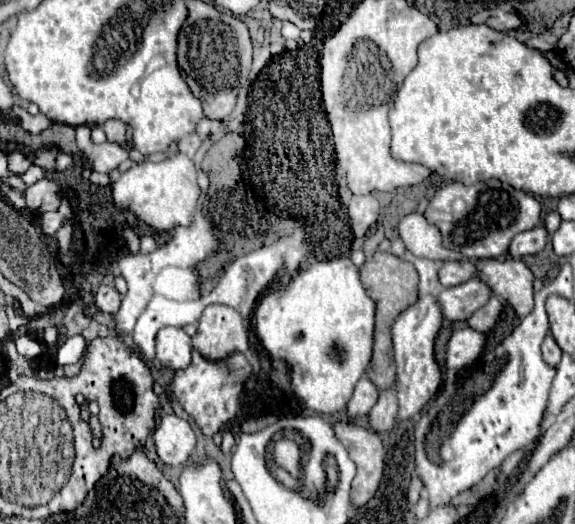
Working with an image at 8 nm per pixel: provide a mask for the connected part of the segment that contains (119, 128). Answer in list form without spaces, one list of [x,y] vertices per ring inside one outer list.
[[[108,120],[104,124],[104,132],[106,132],[108,140],[116,140],[120,144],[126,142],[126,124],[120,120]]]

